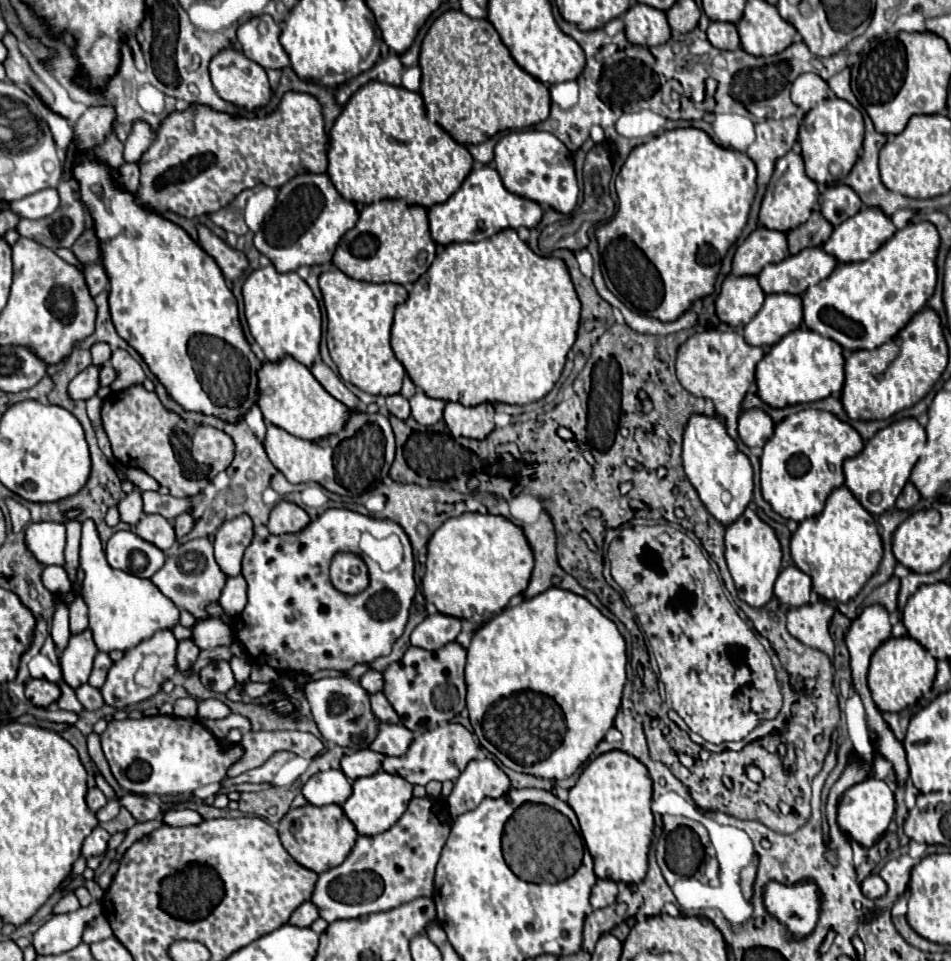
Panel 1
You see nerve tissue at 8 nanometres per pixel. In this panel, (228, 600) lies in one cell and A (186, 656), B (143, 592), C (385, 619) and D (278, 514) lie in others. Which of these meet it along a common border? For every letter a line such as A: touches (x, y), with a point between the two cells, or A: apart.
A: apart
B: apart
C: touches (246, 595)
D: apart

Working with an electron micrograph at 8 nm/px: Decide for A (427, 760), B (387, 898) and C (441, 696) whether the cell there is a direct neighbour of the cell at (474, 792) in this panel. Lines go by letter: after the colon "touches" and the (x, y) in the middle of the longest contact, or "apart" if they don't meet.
A: touches (464, 768)
B: touches (447, 809)
C: apart

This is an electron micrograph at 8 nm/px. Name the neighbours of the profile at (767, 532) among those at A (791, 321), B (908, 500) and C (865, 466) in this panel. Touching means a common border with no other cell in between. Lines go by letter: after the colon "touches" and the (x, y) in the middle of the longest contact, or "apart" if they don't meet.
A: apart
B: apart
C: apart

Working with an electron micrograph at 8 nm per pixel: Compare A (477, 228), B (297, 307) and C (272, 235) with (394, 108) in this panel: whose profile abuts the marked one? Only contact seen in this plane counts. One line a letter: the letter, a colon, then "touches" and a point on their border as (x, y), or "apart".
A: touches (455, 191)
B: apart
C: touches (339, 192)

